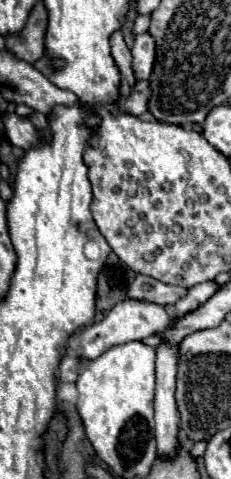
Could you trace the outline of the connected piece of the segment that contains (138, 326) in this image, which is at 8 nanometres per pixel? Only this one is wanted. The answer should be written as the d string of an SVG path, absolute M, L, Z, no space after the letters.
M125 298L119 304L115 304L115 308L111 308L111 312L101 322L93 324L93 326L87 326L77 336L71 336L69 346L71 348L81 348L81 358L93 360L97 356L101 356L111 346L125 344L125 342L131 342L131 340L143 340L143 338L147 338L151 334L163 332L163 328L167 328L169 322L171 322L171 316L169 316L169 308L167 306L161 306L161 304L155 304L155 302L147 302L147 300Z

